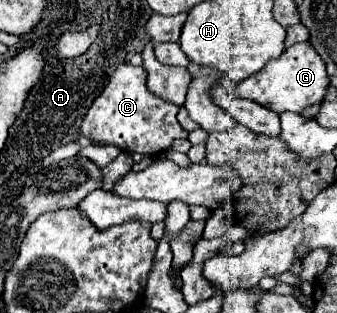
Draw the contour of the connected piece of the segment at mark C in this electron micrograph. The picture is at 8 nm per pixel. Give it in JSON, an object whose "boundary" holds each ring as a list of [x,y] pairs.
{"boundary":[[[121,64],[109,78],[109,84],[103,88],[103,92],[95,98],[95,102],[83,116],[81,134],[91,138],[97,146],[113,144],[129,154],[139,152],[151,156],[167,152],[175,138],[187,138],[189,132],[185,132],[177,120],[179,108],[151,94],[145,82],[147,72],[141,66]]]}

